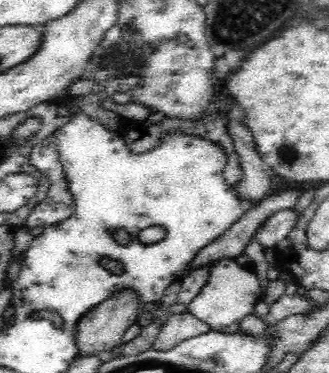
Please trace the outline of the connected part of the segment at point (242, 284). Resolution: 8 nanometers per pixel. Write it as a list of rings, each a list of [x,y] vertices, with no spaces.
[[[221,258],[208,268],[208,282],[196,296],[186,305],[185,311],[202,322],[208,323],[211,330],[220,333],[240,331],[242,319],[254,312],[256,304],[263,300],[264,286],[251,265],[238,263],[236,258]]]

